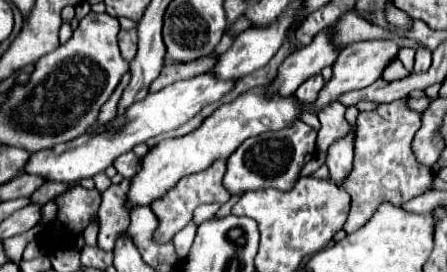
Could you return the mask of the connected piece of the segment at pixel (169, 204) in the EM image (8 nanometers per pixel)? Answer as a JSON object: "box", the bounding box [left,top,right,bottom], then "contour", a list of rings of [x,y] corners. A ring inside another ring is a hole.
{"box":[151,160,229,242],"contour":[[[217,160],[213,162],[207,170],[199,172],[199,174],[191,174],[187,178],[183,178],[173,190],[169,190],[163,198],[155,200],[151,204],[151,210],[155,212],[155,216],[159,218],[159,228],[155,232],[155,240],[159,242],[167,242],[171,240],[171,236],[175,236],[175,232],[179,232],[181,228],[185,228],[191,220],[193,220],[193,210],[199,204],[211,204],[211,202],[219,202],[225,204],[229,200],[229,192],[223,188],[223,172],[225,172],[225,164],[227,160]]]}

